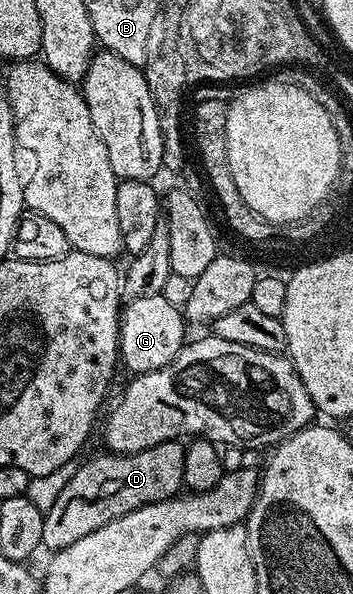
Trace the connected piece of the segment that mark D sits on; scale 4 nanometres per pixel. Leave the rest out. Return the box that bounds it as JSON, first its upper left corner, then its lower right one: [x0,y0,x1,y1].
[42,439,184,551]

